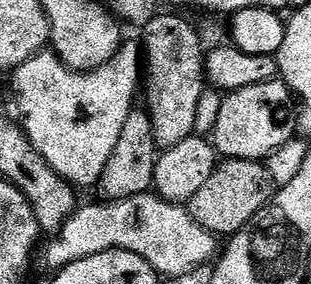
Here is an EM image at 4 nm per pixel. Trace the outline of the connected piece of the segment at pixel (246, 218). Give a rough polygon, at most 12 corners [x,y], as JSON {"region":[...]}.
{"region":[[252,159],[218,162],[187,210],[232,237],[265,210],[269,173]]}

